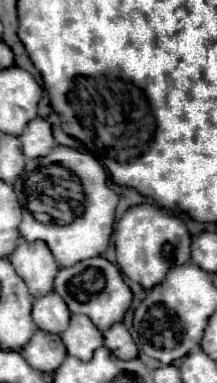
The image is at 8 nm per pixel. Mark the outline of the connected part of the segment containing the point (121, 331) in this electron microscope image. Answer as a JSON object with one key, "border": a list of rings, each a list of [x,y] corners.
{"border":[[[115,323],[111,329],[103,333],[105,347],[119,359],[135,359],[137,357],[137,345],[133,343],[129,331],[123,323]]]}

